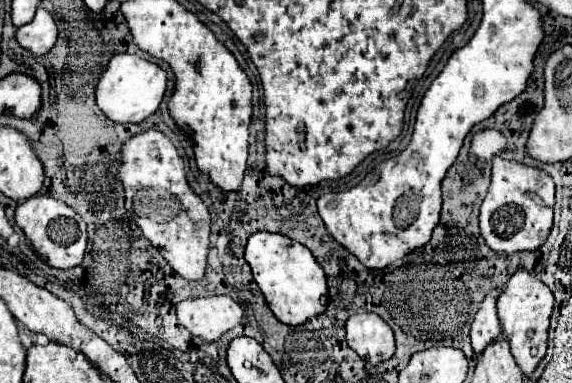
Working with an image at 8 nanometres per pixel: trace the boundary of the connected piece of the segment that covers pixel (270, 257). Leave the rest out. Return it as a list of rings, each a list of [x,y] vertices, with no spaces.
[[[259,231],[249,237],[245,247],[245,259],[253,271],[253,279],[267,299],[273,315],[285,325],[303,325],[309,317],[321,315],[325,305],[321,297],[327,297],[327,277],[317,259],[301,243],[281,235]]]

